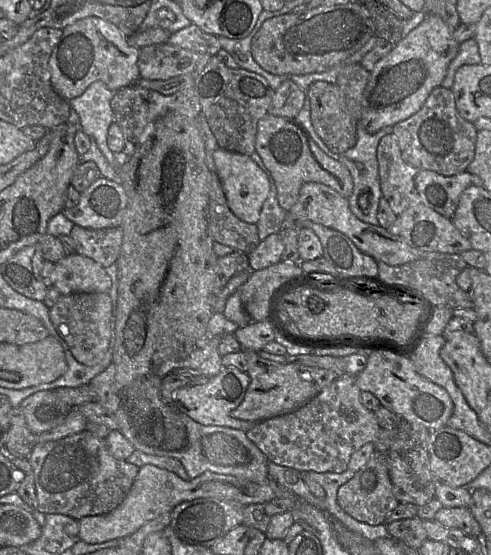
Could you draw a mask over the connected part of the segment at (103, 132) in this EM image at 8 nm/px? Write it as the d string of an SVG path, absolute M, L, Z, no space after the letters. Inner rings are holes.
M95 81L82 95L68 102L79 115L80 129L96 141L109 164L119 172L121 165L125 164L130 156L123 151L113 153L107 144L107 132L114 122L110 105L113 96L114 92L108 89L102 81Z

